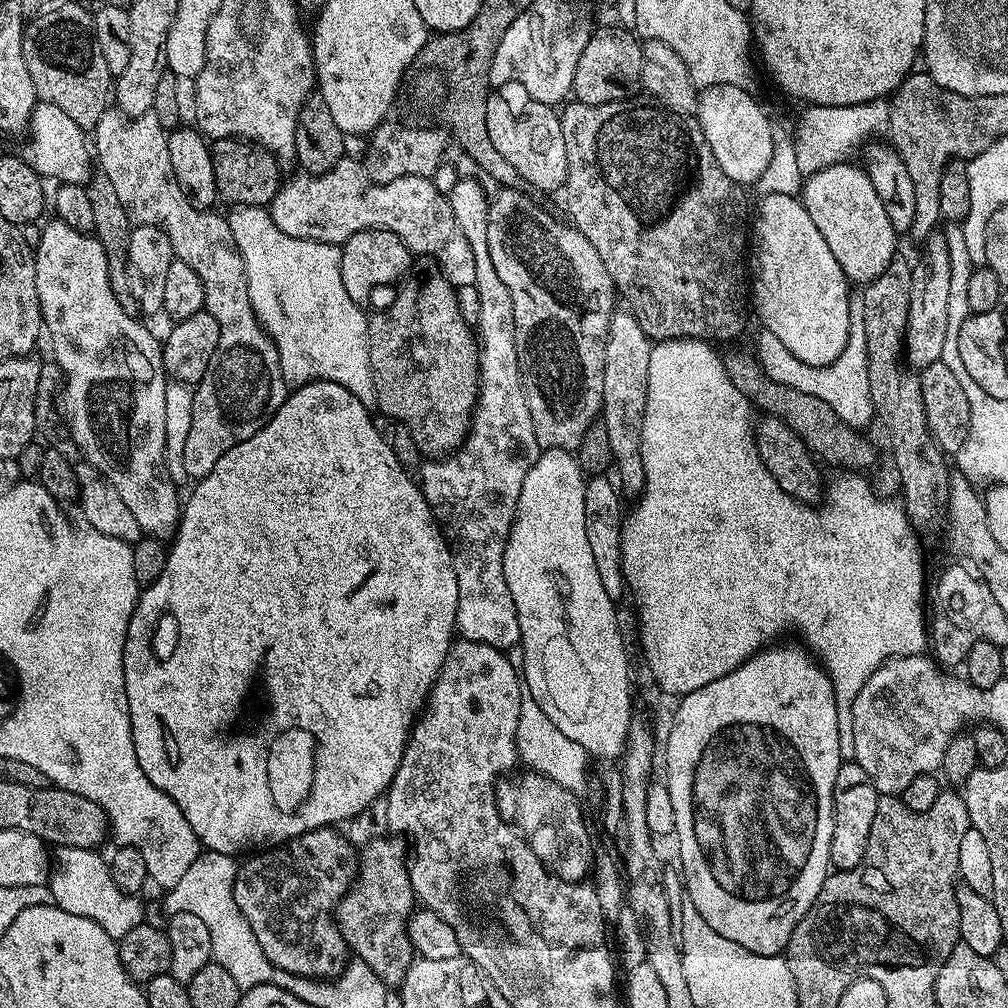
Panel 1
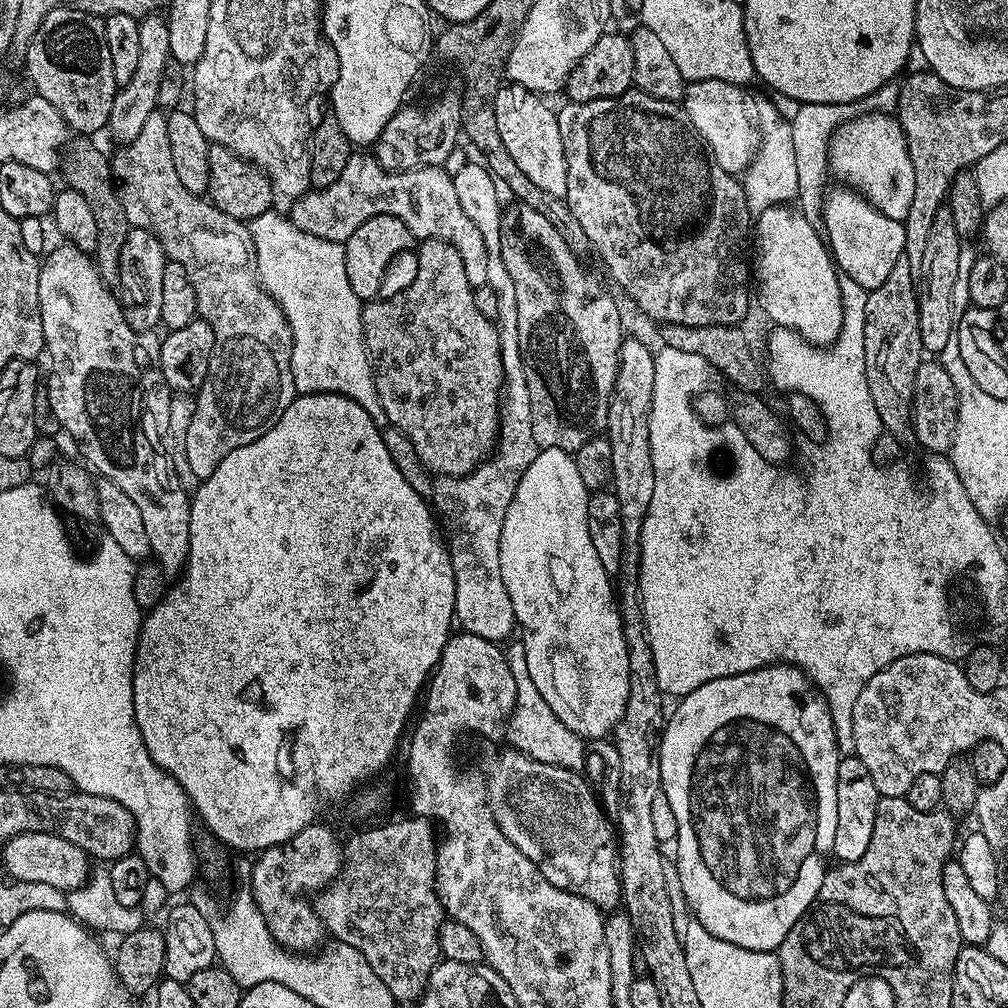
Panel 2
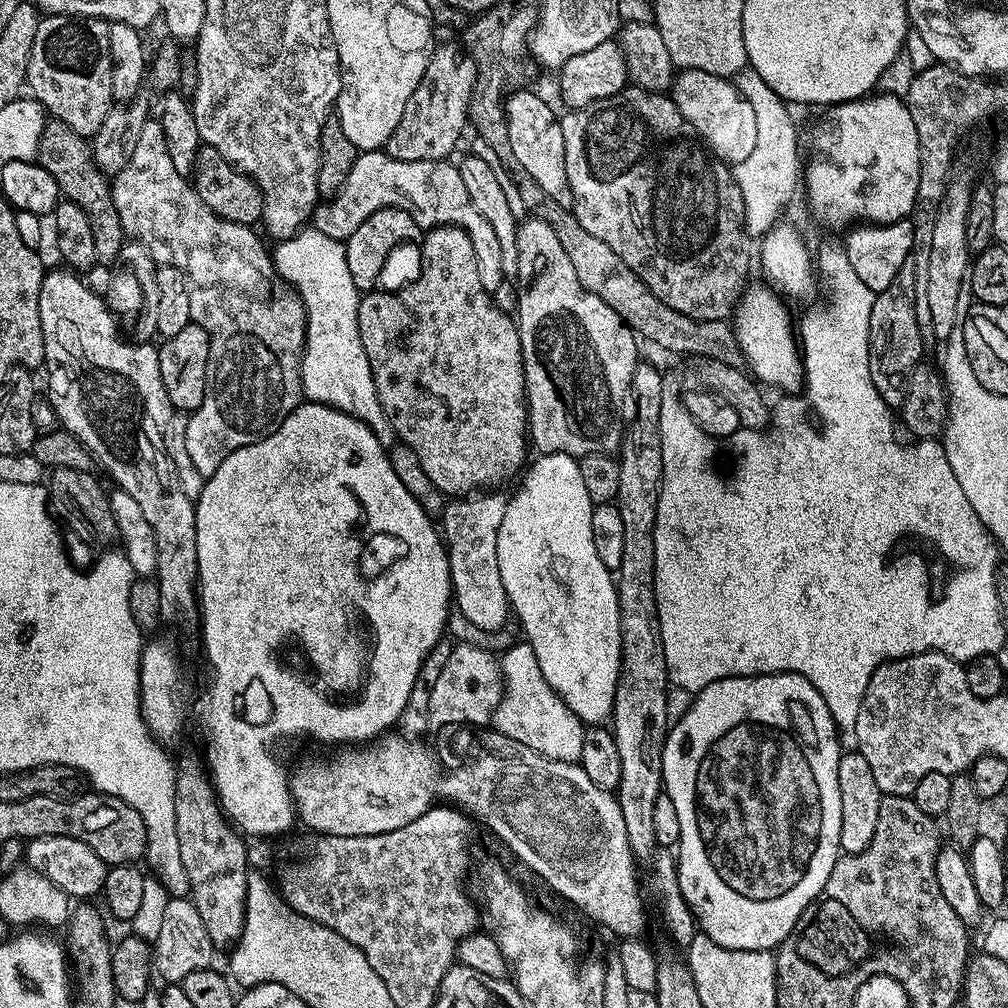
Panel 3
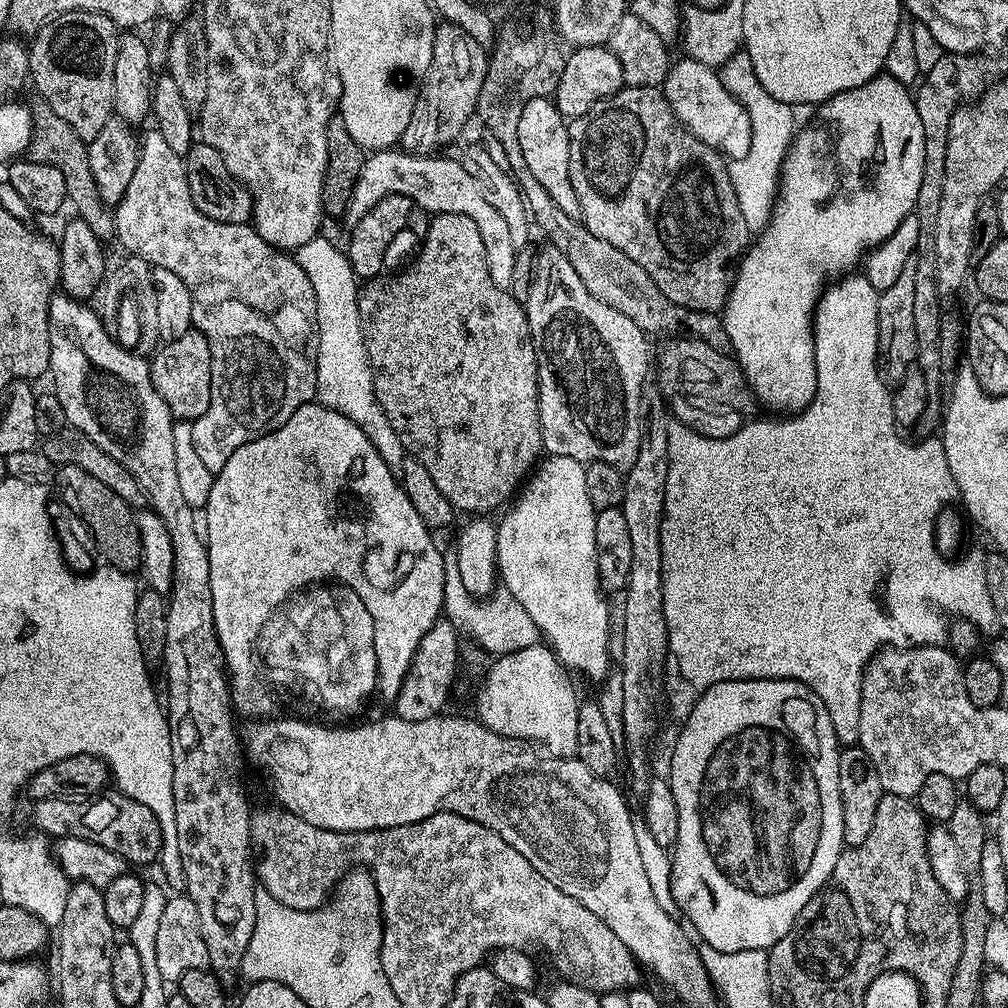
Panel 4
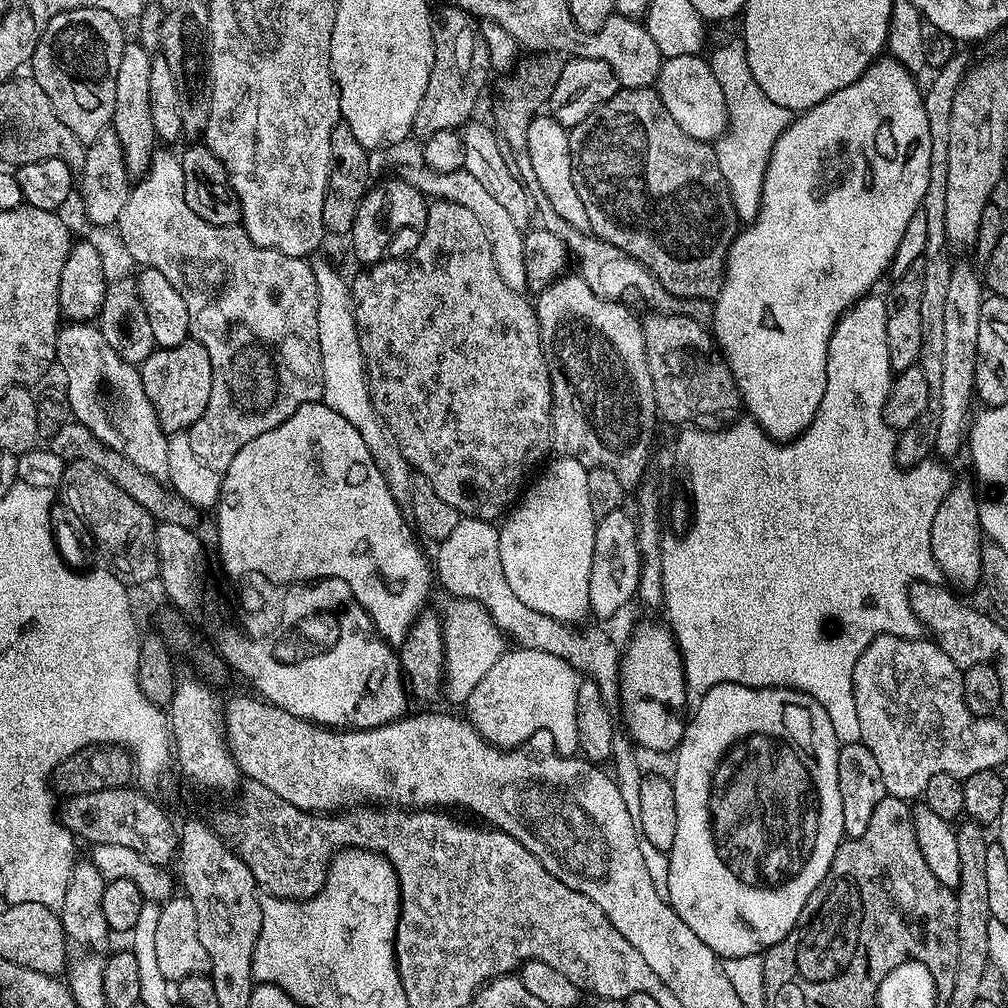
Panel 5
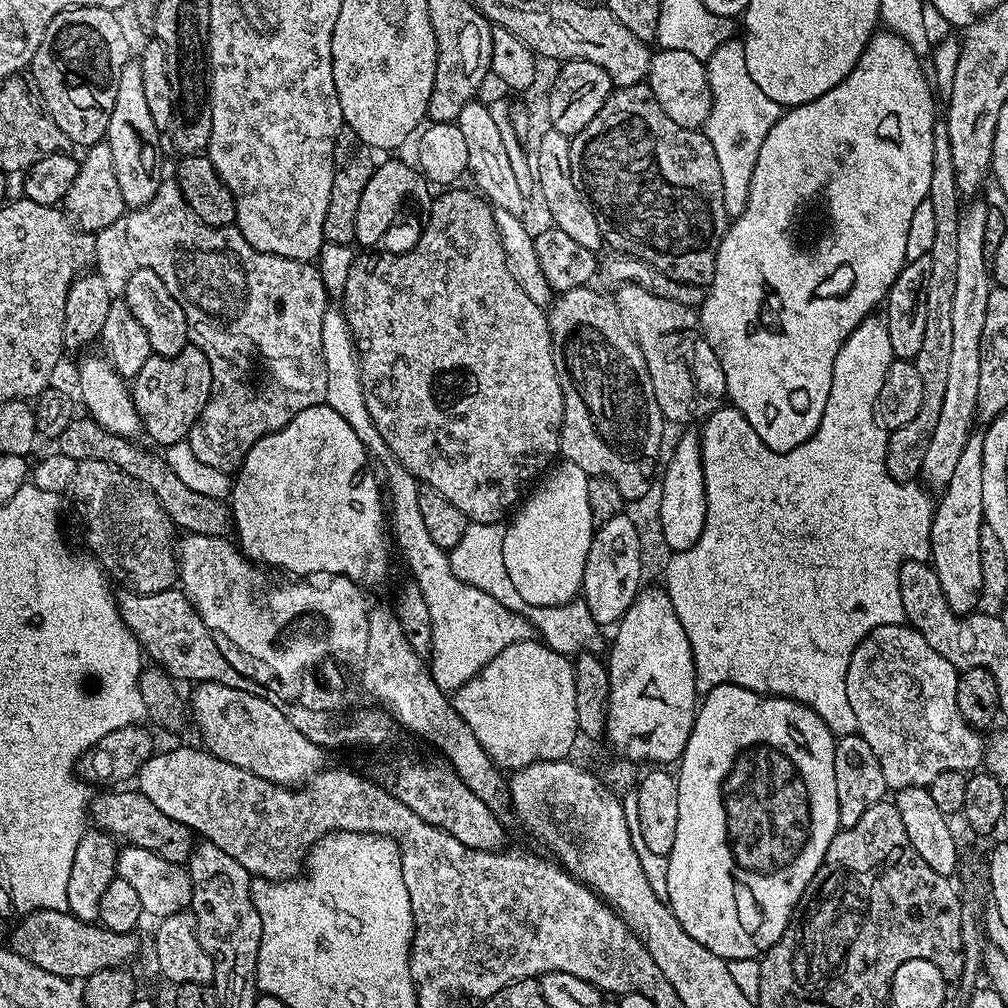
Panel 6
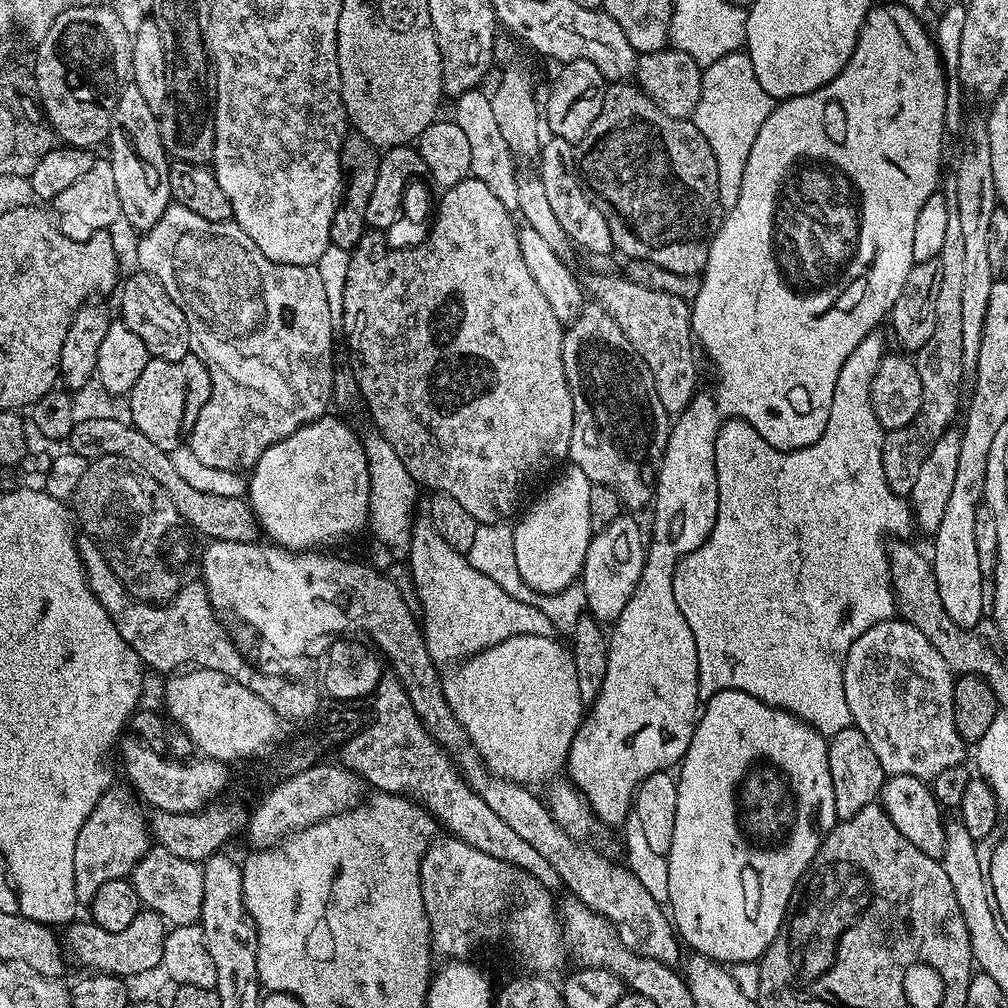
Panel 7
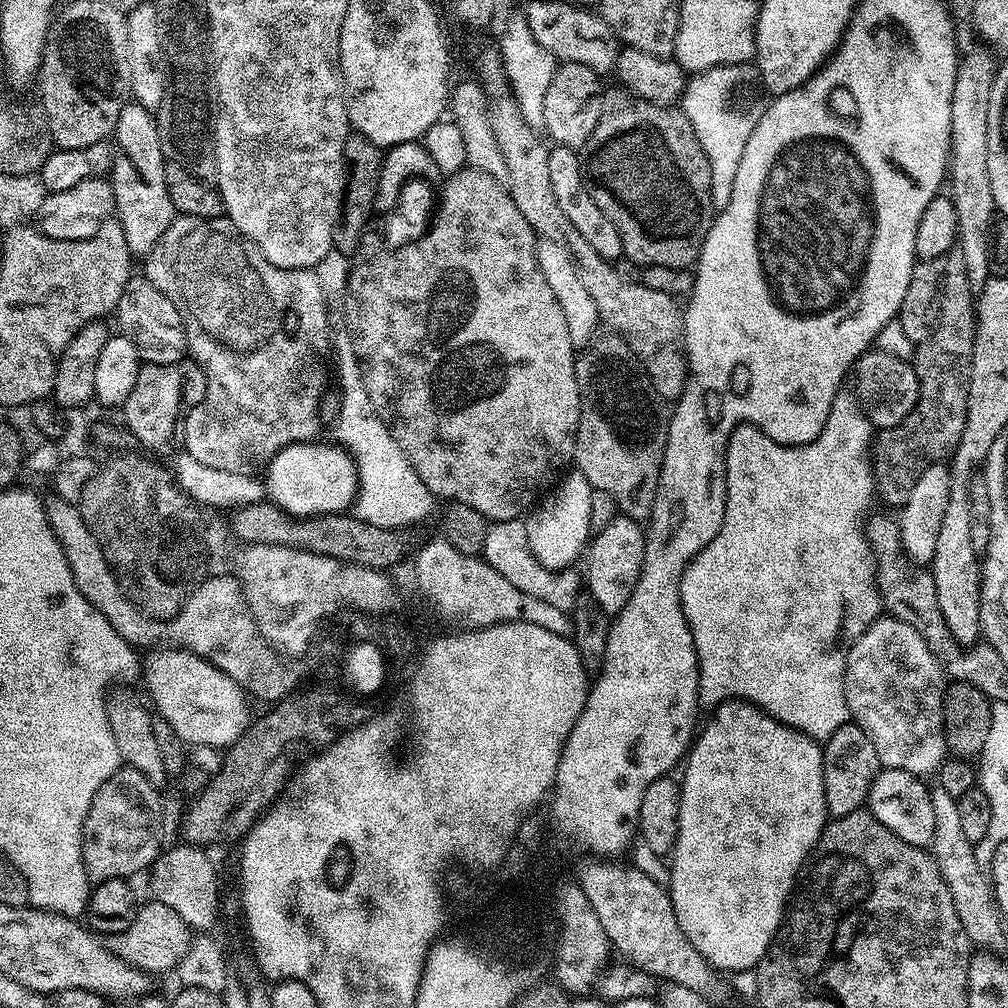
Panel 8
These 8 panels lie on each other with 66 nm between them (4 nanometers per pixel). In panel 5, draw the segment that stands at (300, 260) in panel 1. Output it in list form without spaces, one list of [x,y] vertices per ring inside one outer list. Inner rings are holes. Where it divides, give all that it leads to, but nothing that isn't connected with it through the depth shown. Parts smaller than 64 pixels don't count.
[[[328,260],[311,261],[314,278],[318,282],[318,338],[320,339],[320,357],[322,358],[322,378],[324,394],[322,403],[330,406],[354,430],[358,430],[362,442],[366,442],[366,450],[370,450],[370,458],[374,458],[374,466],[386,478],[386,486],[390,486],[390,494],[394,494],[394,502],[402,506],[411,505],[412,478],[414,470],[406,462],[402,450],[398,450],[398,442],[390,434],[390,430],[382,422],[378,410],[374,410],[374,402],[368,389],[368,374],[364,370],[364,355],[356,329],[356,315],[352,309],[352,289],[349,281]]]

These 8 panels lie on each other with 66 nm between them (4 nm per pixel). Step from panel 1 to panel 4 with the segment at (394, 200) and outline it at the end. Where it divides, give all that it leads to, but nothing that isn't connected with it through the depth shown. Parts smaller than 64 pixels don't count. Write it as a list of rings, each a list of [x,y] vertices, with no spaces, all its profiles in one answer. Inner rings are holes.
[[[385,150],[373,152],[365,159],[362,170],[358,174],[358,182],[354,182],[354,190],[350,194],[348,208],[343,214],[345,225],[357,224],[375,204],[387,196],[405,196],[410,198],[416,207],[424,212],[435,214],[466,214],[474,218],[478,230],[482,234],[482,242],[486,246],[486,266],[490,270],[490,278],[494,278],[494,286],[508,290],[512,286],[512,264],[515,262],[518,246],[510,242],[510,230],[506,222],[490,206],[484,192],[466,174],[463,163],[459,159],[447,160],[444,154],[430,156],[411,156],[403,150]]]

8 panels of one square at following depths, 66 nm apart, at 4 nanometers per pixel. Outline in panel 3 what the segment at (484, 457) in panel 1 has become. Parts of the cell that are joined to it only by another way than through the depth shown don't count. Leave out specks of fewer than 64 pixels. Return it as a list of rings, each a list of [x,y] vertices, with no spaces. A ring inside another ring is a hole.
[[[477,490],[449,499],[442,513],[442,536],[448,550],[448,565],[452,579],[452,594],[454,606],[470,623],[481,628],[487,634],[492,634],[495,628],[500,628],[510,620],[510,605],[506,586],[502,586],[502,570],[498,570],[498,526],[502,526],[502,514],[506,514],[508,496],[500,490]]]

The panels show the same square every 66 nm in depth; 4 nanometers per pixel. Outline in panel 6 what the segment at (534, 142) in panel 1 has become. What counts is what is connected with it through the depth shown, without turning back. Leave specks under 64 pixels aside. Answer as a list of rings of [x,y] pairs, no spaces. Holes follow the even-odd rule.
[[[545,130],[540,136],[540,141],[536,144],[536,156],[534,152],[534,171],[538,186],[542,186],[542,195],[546,198],[546,207],[550,210],[550,218],[555,228],[562,230],[567,237],[574,238],[579,245],[586,247],[588,250],[599,253],[605,247],[602,226],[596,217],[596,209],[592,207],[592,201],[588,199],[583,187],[578,183],[572,174],[570,166],[570,146],[571,139],[562,134],[551,130]]]

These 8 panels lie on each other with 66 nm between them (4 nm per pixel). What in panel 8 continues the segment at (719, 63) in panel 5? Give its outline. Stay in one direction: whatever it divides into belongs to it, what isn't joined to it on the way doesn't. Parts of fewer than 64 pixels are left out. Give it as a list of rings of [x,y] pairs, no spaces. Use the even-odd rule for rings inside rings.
[[[742,64],[714,66],[710,70],[693,72],[684,81],[684,95],[678,101],[678,107],[698,134],[702,150],[710,162],[710,198],[713,209],[726,208],[730,202],[730,193],[734,191],[734,174],[738,174],[738,162],[746,151],[746,142],[754,134],[758,116],[752,112],[736,112],[732,105],[732,91],[748,76],[749,69]]]

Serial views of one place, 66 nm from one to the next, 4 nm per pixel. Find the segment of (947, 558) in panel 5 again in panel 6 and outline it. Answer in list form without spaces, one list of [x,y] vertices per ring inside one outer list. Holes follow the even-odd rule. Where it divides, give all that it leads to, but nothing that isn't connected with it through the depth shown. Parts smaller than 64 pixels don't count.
[[[974,434],[968,440],[966,450],[950,482],[939,493],[932,514],[932,529],[928,535],[930,563],[938,574],[942,594],[950,602],[950,610],[959,616],[966,616],[981,607],[982,554],[980,553],[980,532],[986,527],[982,506],[982,458],[984,457],[984,437]]]

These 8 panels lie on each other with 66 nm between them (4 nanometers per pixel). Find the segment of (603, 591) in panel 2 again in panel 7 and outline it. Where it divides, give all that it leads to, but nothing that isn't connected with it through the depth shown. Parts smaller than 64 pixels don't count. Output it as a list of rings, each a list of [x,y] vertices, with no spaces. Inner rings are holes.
[[[571,466],[563,469],[564,476],[560,476],[532,505],[528,513],[515,522],[512,529],[514,536],[515,561],[518,562],[523,579],[533,593],[552,593],[563,590],[571,584],[577,583],[578,577],[584,570],[586,550],[590,546],[594,535],[590,526],[590,490],[591,482],[582,474],[582,470]]]

